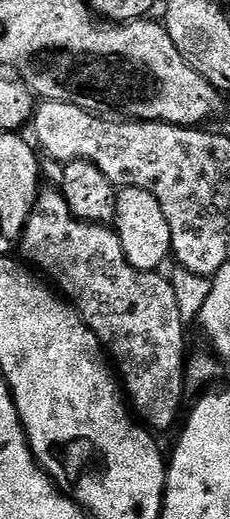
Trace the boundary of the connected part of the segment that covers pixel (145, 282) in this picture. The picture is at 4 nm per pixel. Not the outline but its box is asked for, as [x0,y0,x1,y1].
[19,188,187,432]

